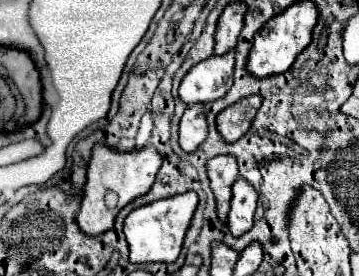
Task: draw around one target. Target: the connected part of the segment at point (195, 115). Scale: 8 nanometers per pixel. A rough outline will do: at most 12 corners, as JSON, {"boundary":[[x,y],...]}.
{"boundary":[[199,104],[181,116],[179,146],[195,152],[207,138],[207,122]]}

